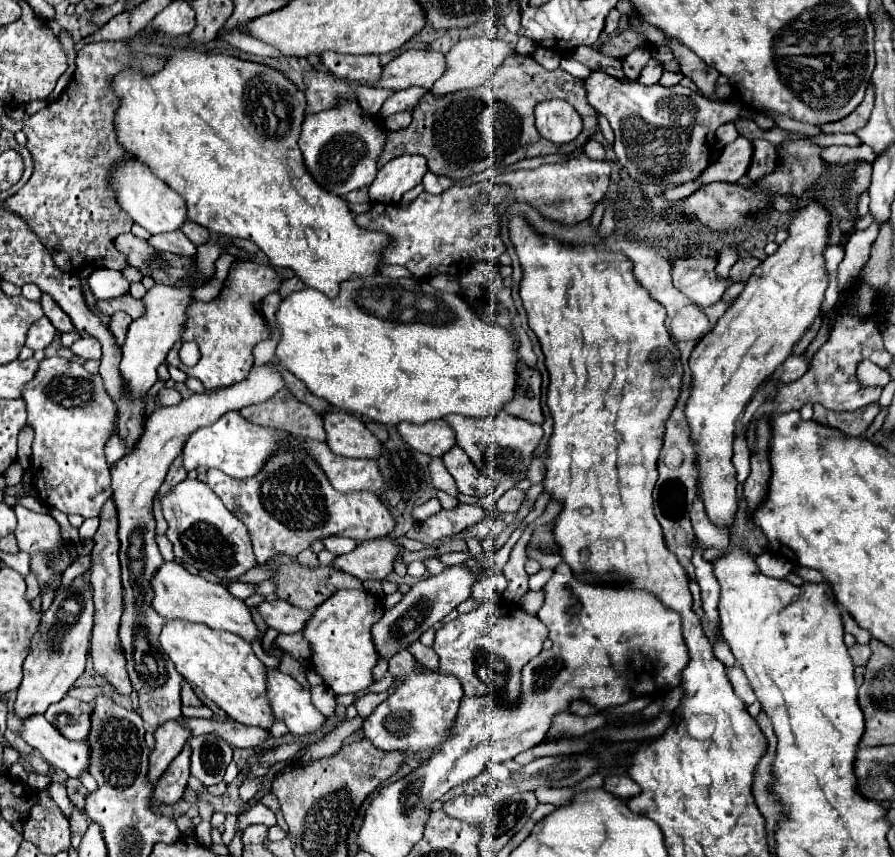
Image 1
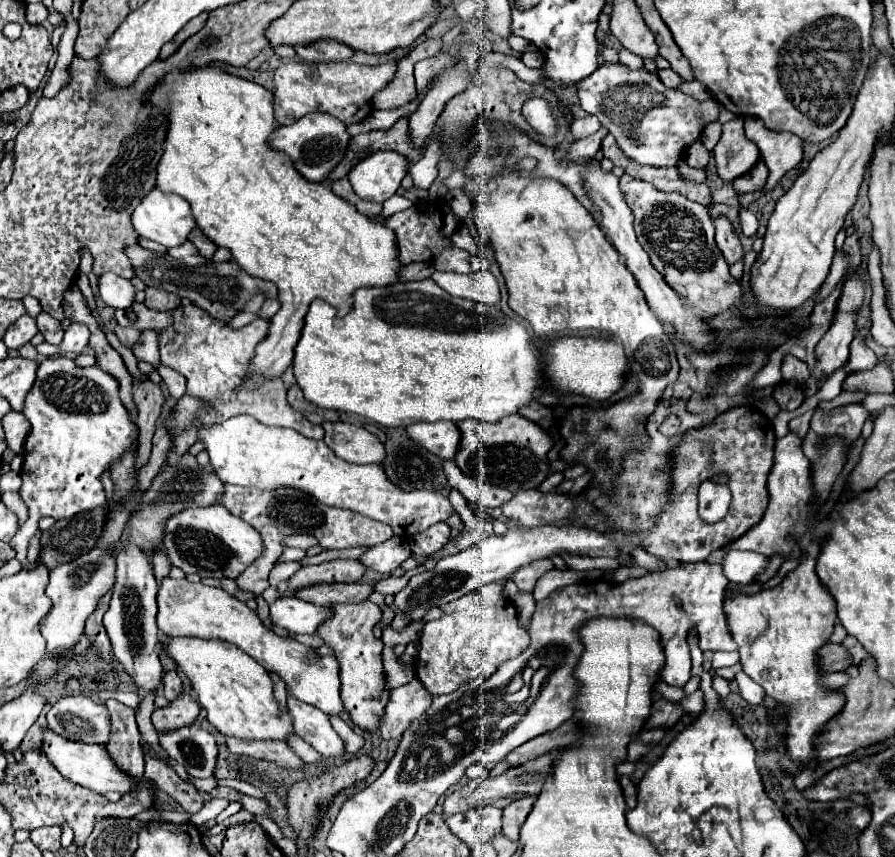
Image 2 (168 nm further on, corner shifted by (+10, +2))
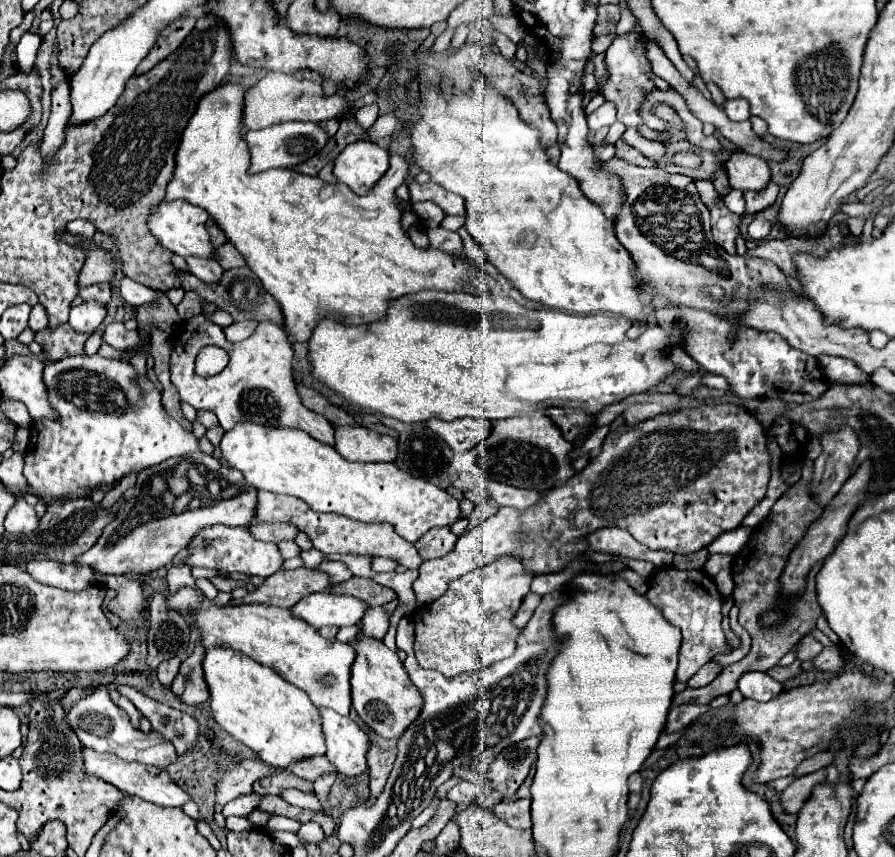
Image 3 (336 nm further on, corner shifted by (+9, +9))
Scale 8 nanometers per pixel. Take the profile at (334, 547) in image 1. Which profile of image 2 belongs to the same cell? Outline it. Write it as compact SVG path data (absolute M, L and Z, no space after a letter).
M290 535L284 539L286 547L300 547L300 549L310 549L314 545L318 545L318 541L310 535Z

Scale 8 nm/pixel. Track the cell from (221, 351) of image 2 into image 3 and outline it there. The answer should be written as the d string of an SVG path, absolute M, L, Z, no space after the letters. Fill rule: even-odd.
M195 316L173 336L171 354L171 382L181 394L181 400L191 404L195 410L211 410L217 414L221 428L227 432L239 422L255 422L271 428L297 428L307 432L311 438L335 446L335 428L325 416L303 406L297 394L297 382L291 370L293 348L289 336L281 326L273 322L263 322L255 332L239 344L231 344L223 336L223 328L207 322L203 316ZM207 344L219 346L229 354L229 364L223 372L211 378L201 378L195 374L195 356Z

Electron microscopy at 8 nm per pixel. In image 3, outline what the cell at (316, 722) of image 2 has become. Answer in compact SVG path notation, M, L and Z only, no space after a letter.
M321 708L323 732L327 740L327 758L345 776L361 776L369 770L367 750L369 736L349 718L339 716L335 710Z

